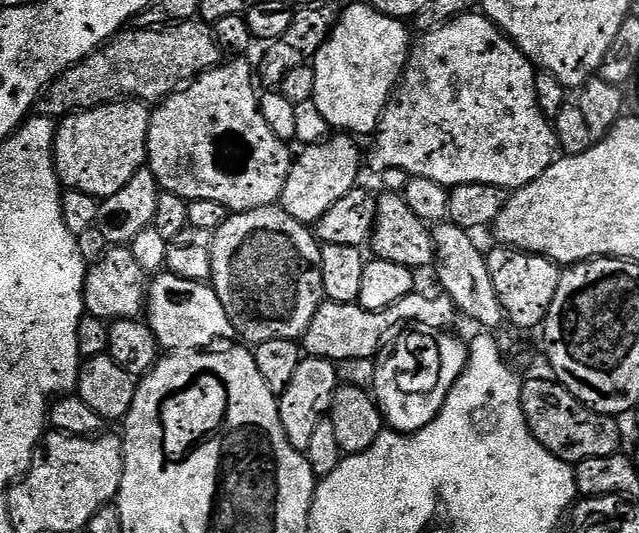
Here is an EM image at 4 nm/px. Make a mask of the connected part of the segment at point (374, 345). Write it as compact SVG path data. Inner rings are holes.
M442 293L436 294L436 299L419 294L407 295L401 301L397 301L397 305L384 311L367 311L358 303L324 301L317 309L317 313L313 313L313 321L309 321L309 329L301 340L302 350L312 359L330 359L332 363L338 365L349 357L374 359L384 346L388 338L386 335L402 323L415 323L411 325L418 325L435 333L446 332L450 328L447 326L457 319L451 298Z

